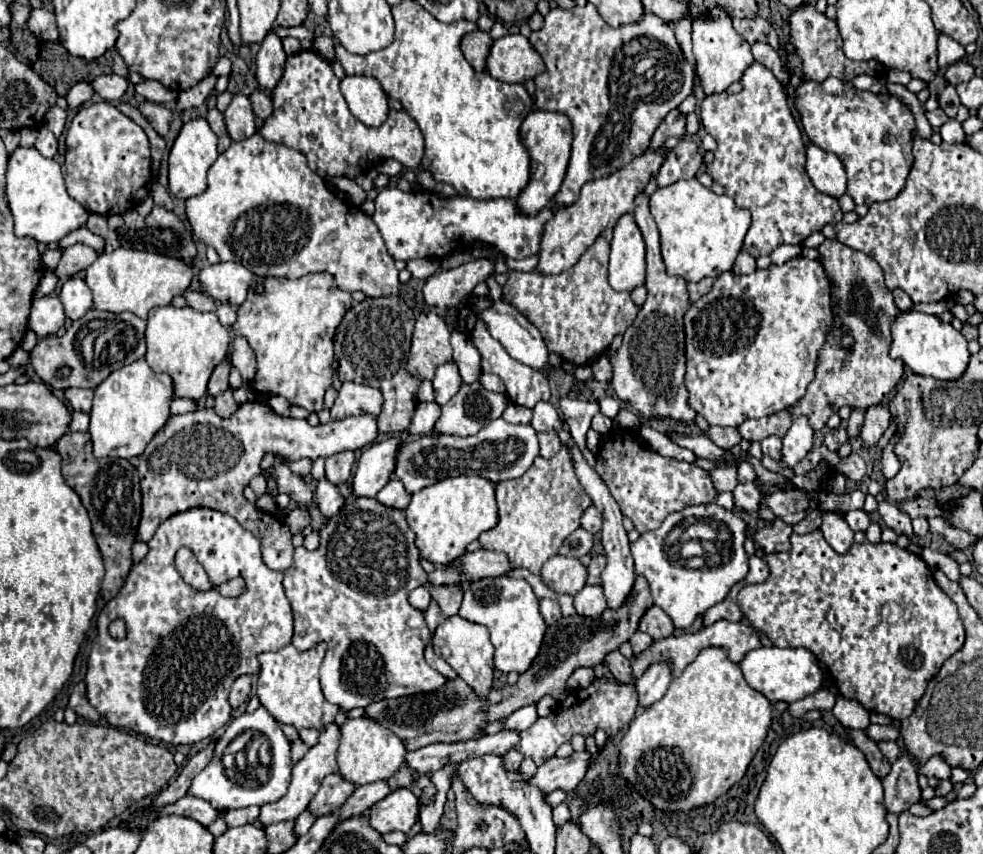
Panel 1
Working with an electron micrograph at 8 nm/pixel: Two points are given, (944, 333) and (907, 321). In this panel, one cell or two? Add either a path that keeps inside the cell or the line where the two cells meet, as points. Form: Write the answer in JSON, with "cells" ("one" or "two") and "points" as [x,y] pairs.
{"cells":"one","points":[[926,330]]}

